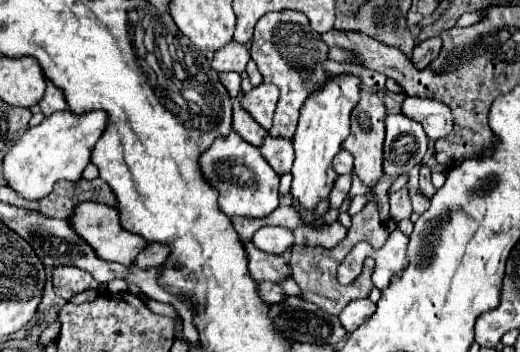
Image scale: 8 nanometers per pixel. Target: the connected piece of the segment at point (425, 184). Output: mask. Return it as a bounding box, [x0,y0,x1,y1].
[419,166,435,198]

